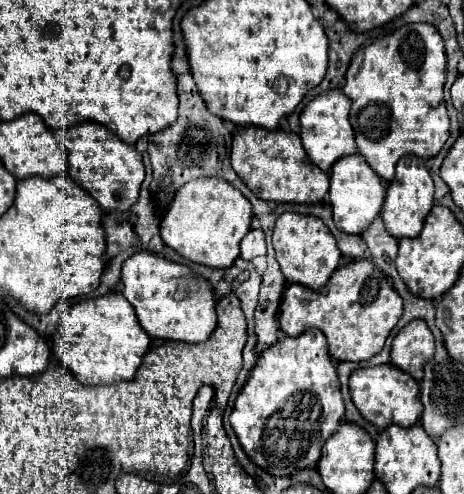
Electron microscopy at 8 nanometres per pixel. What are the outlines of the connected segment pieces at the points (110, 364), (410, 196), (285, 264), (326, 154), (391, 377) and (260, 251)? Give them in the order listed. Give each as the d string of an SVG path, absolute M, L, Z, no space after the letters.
M118 292L70 306L58 322L58 334L60 340L53 346L54 355L72 370L80 384L90 386L132 380L150 346L150 336L140 326L136 310Z
M404 156L396 164L396 178L390 182L382 206L382 218L386 230L394 238L414 238L416 234L420 234L424 218L428 216L432 206L434 206L434 182L424 160L418 156Z
M284 212L274 226L272 244L276 260L288 282L300 282L312 290L324 290L324 284L340 264L340 250L332 232L316 216L302 216L296 212Z
M336 88L336 90L324 92L324 94L318 94L300 112L300 138L302 138L304 150L308 152L310 160L316 166L324 168L326 172L330 172L332 164L338 158L356 152L354 130L348 122L348 110L350 110L348 96L344 96L344 92L340 88Z
M394 364L366 366L350 374L350 396L354 406L370 424L376 424L380 428L388 424L400 424L404 428L416 424L422 414L422 402L418 398L418 392L420 392L418 382L408 372L396 368Z
M250 230L242 242L240 242L240 258L242 260L252 260L256 256L266 254L266 240L262 230Z

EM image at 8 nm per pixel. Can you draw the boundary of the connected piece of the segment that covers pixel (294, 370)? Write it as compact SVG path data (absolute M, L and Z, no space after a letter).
M308 330L262 352L234 402L230 424L244 452L260 468L272 476L294 476L298 470L316 466L324 440L336 432L342 416L344 400L336 368L330 362L326 336L320 330Z

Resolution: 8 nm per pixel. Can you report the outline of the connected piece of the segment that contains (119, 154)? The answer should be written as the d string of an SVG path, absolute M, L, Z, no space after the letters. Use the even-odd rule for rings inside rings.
M82 122L60 130L58 140L70 154L68 174L100 204L104 212L124 212L136 204L144 180L144 162L142 154L132 144L122 142L118 136L108 132L108 128L96 122Z

